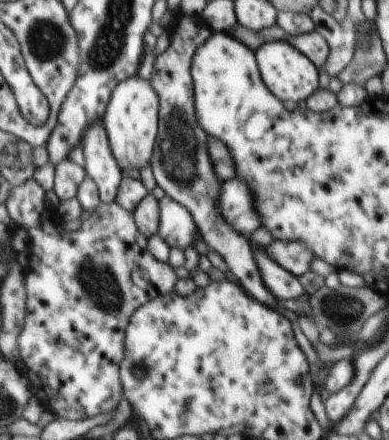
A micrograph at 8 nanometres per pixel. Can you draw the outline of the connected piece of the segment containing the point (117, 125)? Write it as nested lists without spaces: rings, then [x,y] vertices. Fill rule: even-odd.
[[[137,74],[120,82],[113,89],[101,123],[107,131],[112,153],[122,170],[124,168],[140,170],[151,162],[158,140],[159,107],[160,98],[150,80],[142,79]]]

